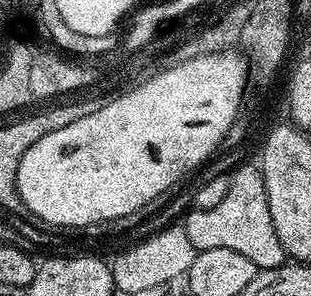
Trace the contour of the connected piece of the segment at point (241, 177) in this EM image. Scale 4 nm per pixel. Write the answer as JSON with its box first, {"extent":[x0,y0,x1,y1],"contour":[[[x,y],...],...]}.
{"extent":[183,162,287,269],"contour":[[[242,162],[231,174],[231,189],[219,205],[211,209],[193,209],[184,216],[183,226],[194,252],[207,249],[231,249],[243,253],[258,269],[279,267],[287,256],[279,237],[275,237],[275,225],[271,225],[271,209],[267,205],[267,189],[260,166]]]}

